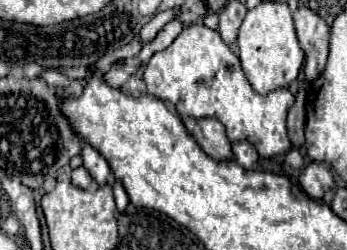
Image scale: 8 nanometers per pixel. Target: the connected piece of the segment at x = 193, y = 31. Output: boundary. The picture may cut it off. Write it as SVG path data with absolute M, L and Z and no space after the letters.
M202 24L184 26L184 30L178 34L178 38L166 50L162 50L150 58L150 62L144 68L144 80L148 86L148 94L174 106L182 118L216 118L226 126L230 142L246 140L252 146L256 146L256 150L262 158L270 158L270 156L290 150L290 140L286 136L286 114L288 114L288 108L294 104L294 96L286 88L274 90L266 96L254 92L242 72L238 56L222 42L222 38L216 30L210 30Z

